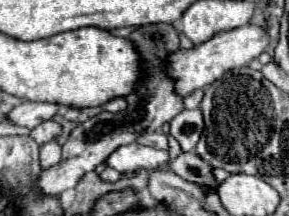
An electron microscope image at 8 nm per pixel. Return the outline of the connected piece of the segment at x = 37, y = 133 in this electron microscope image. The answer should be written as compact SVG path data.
M47 120L45 124L39 124L37 128L33 128L31 136L33 136L33 140L35 140L35 142L41 146L41 144L45 144L45 142L55 140L55 138L57 138L61 132L63 132L61 124L57 124L55 120Z

